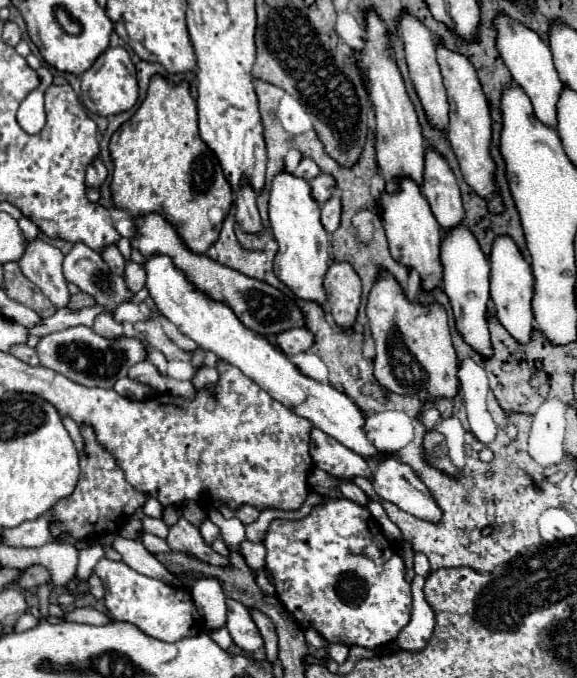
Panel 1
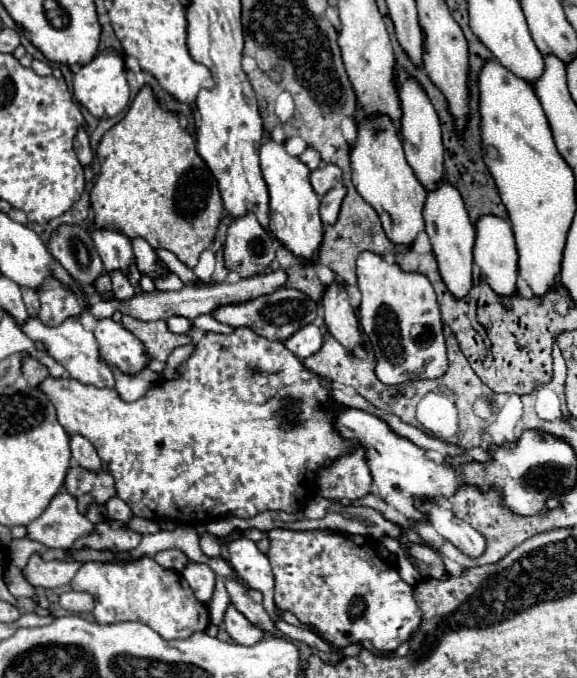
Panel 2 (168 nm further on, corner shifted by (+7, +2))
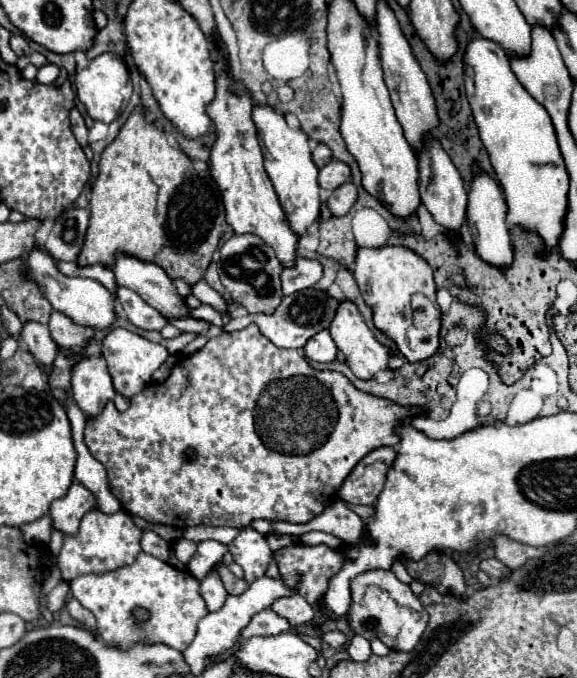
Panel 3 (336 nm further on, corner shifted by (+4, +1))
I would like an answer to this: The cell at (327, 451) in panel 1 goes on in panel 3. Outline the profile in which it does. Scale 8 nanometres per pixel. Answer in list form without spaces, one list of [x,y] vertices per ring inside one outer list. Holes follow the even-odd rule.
[[[378,447],[370,451],[348,475],[342,489],[338,491],[338,497],[346,503],[358,503],[358,505],[374,505],[388,469],[392,461],[396,459],[396,451],[392,447]]]

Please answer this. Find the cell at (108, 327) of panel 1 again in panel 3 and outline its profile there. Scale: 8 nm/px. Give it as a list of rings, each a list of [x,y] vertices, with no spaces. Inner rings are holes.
[[[112,329],[106,339],[102,341],[102,355],[108,363],[108,371],[112,375],[112,383],[116,393],[130,399],[138,395],[152,379],[152,373],[170,357],[168,349],[160,343],[152,343],[136,333],[130,333],[126,329]]]

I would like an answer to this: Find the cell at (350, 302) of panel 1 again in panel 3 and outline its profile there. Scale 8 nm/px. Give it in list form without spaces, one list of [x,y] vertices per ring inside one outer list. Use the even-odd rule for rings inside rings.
[[[342,301],[342,305],[338,307],[338,313],[336,313],[328,331],[332,333],[334,343],[338,345],[340,353],[344,355],[344,361],[350,365],[352,373],[358,379],[374,379],[378,375],[378,371],[384,371],[384,369],[390,371],[390,367],[388,367],[388,361],[392,357],[390,349],[374,337],[372,329],[364,323],[360,311],[356,309],[356,305],[352,301]]]

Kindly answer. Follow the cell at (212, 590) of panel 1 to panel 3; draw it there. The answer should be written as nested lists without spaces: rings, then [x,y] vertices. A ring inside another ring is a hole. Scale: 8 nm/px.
[[[212,539],[198,543],[198,551],[190,559],[188,571],[196,579],[204,579],[210,573],[210,569],[222,561],[222,555],[226,551],[228,551],[228,547],[224,543],[218,543],[218,541],[212,541]]]

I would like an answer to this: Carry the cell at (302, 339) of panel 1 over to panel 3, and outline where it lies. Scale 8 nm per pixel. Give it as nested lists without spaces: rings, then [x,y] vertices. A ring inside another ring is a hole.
[[[320,331],[316,333],[312,339],[308,339],[306,347],[304,347],[304,353],[308,359],[312,361],[318,361],[318,363],[330,363],[332,359],[336,359],[338,355],[338,347],[336,343],[332,341],[330,337],[330,331]]]

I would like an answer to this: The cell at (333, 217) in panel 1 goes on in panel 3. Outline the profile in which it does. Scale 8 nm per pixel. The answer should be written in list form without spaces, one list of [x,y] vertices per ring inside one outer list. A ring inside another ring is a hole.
[[[348,181],[342,187],[334,189],[332,195],[328,197],[330,213],[336,215],[336,217],[346,215],[352,209],[352,205],[356,203],[356,197],[358,197],[358,189],[356,189],[356,185],[352,181]]]

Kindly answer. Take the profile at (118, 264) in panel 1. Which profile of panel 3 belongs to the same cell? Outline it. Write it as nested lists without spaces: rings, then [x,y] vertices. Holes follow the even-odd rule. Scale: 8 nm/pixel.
[[[118,287],[118,305],[122,313],[138,327],[146,331],[160,331],[162,327],[168,325],[168,319],[160,315],[152,305],[148,305],[136,291]]]

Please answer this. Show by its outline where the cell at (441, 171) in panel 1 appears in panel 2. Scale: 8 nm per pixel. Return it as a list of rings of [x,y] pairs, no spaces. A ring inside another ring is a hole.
[[[411,78],[399,80],[399,98],[401,98],[401,140],[405,148],[405,158],[409,166],[413,168],[417,180],[421,186],[429,192],[429,186],[437,182],[437,178],[445,176],[443,170],[443,144],[441,144],[441,128],[439,128],[439,118],[425,94],[425,90]]]

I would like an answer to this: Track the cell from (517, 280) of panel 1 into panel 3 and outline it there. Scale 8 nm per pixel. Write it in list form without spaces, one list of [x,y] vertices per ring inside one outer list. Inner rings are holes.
[[[480,171],[480,175],[472,175],[472,183],[468,183],[466,221],[472,231],[476,253],[486,263],[492,263],[496,267],[508,267],[512,263],[514,251],[512,251],[512,241],[506,225],[506,203],[504,203],[500,185],[490,175],[484,175],[484,171]]]

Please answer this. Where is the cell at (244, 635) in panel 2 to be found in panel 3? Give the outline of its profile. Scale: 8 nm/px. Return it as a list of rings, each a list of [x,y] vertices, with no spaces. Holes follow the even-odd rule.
[[[266,609],[266,611],[260,611],[258,615],[252,617],[250,625],[242,631],[242,639],[250,639],[250,637],[256,637],[256,635],[280,635],[280,633],[286,633],[290,631],[290,623],[288,619],[280,617],[278,613],[274,613],[272,609]]]

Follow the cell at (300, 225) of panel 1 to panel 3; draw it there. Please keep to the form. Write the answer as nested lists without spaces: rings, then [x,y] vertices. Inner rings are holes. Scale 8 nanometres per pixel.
[[[254,105],[252,121],[258,129],[258,141],[264,153],[266,173],[278,193],[280,205],[298,235],[304,235],[306,229],[320,217],[320,185],[318,185],[318,167],[312,161],[312,151],[308,135],[302,129],[290,129],[282,113],[270,105]]]

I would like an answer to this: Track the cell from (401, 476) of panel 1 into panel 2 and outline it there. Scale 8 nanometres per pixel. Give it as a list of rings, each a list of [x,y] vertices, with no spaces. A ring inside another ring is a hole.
[[[425,502],[421,506],[425,514],[429,514],[429,526],[433,526],[443,538],[453,542],[463,554],[475,558],[481,556],[485,550],[485,538],[475,532],[467,522],[453,516],[453,512],[441,502]]]

